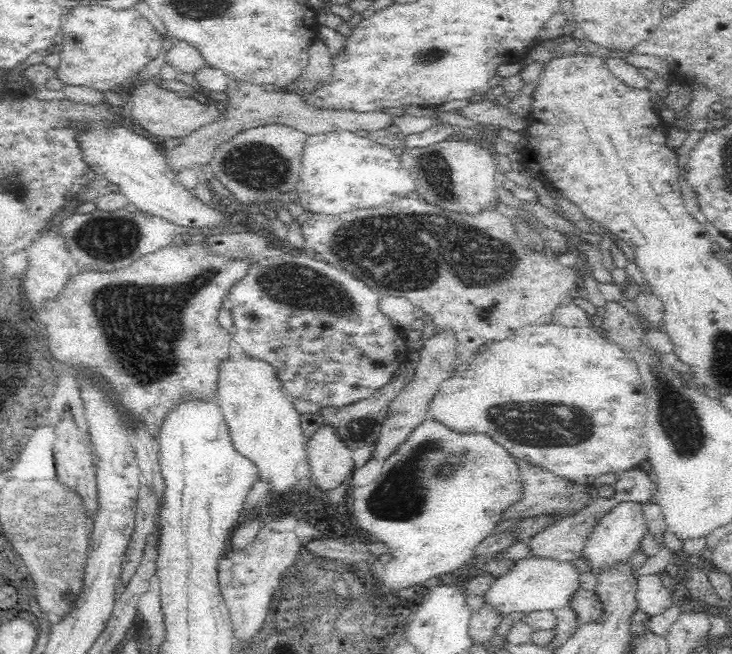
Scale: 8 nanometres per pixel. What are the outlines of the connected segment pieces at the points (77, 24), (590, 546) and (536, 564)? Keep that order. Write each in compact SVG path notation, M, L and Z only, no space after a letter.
M92 5L65 10L61 26L60 62L52 70L52 76L71 89L87 86L107 91L122 84L130 78L130 74L142 70L163 53L161 34L153 25L135 9L118 11Z
M622 502L600 519L588 538L582 554L590 560L592 572L596 572L600 566L608 562L616 562L616 560L634 556L635 549L640 546L643 536L648 532L643 506L644 504L640 502Z
M532 554L515 561L508 572L497 577L484 597L506 613L560 608L570 604L577 592L585 587L584 583L580 583L580 574L580 568L572 560Z

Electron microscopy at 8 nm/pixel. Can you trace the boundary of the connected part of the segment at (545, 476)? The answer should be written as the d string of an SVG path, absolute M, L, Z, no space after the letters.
M520 464L520 467L524 498L507 510L506 519L536 516L558 508L567 508L563 512L563 516L566 516L594 499L589 496L584 485L567 484L560 477L542 469L532 470L524 464Z

